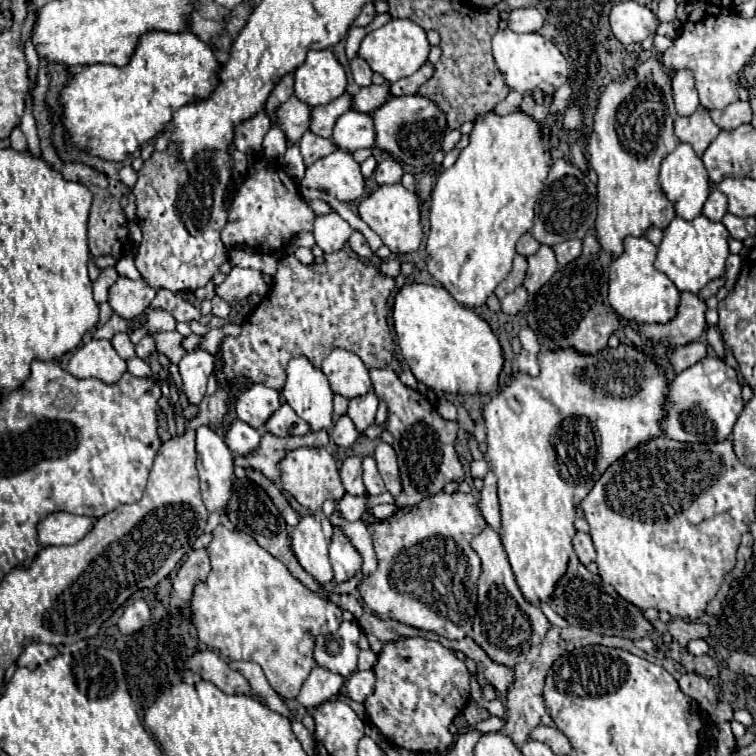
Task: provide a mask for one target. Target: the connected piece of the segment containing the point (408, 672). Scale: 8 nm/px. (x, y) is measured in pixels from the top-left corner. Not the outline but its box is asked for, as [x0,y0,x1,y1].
[364,638,470,752]

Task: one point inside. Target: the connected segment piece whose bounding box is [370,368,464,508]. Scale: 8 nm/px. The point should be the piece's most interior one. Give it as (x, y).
(424, 441)

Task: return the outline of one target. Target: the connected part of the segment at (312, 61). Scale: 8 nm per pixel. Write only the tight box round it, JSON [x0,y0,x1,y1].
[294,50,346,106]

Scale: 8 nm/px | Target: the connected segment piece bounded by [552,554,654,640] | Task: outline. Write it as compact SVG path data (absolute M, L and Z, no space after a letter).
M572 554L564 576L556 584L552 600L554 600L556 614L562 616L568 624L592 630L596 634L620 636L620 638L628 638L628 640L640 640L640 638L654 632L654 626L644 616L644 612L640 608L636 608L634 604L626 602L620 594L616 594L616 590L610 584L604 584L600 580L600 576L590 574L588 568L576 558L576 554Z

